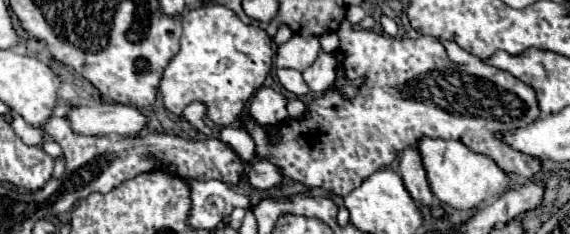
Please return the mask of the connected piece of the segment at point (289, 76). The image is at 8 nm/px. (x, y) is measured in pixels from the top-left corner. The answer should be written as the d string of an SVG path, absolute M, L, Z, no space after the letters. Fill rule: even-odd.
M281 68L281 70L277 70L277 76L279 76L279 82L283 84L283 88L285 88L287 92L297 94L297 96L309 94L309 88L307 88L301 72L289 70L289 68Z

